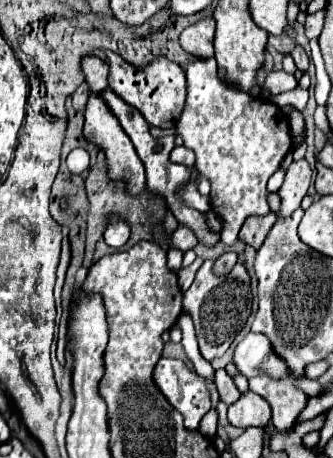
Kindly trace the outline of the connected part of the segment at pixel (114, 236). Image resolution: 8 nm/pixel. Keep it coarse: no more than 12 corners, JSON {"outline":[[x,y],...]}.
{"outline":[[112,216],[104,240],[112,248],[122,248],[130,238],[130,226]]}

